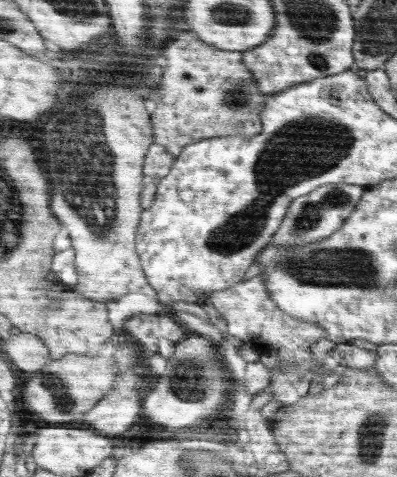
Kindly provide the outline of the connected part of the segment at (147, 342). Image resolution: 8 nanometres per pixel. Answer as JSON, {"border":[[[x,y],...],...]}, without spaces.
{"border":[[[132,316],[125,321],[126,328],[124,333],[128,332],[138,344],[142,346],[142,354],[145,357],[154,355],[158,348],[160,338],[166,338],[170,342],[180,342],[186,337],[185,331],[180,324],[170,320],[166,316],[162,318],[148,318],[148,316]]]}

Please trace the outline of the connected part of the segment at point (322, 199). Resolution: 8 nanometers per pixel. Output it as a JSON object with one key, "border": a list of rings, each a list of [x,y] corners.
{"border":[[[329,184],[320,186],[310,194],[292,200],[286,216],[282,219],[270,243],[274,246],[294,248],[294,246],[306,246],[306,244],[326,240],[350,216],[364,189],[358,185]]]}

